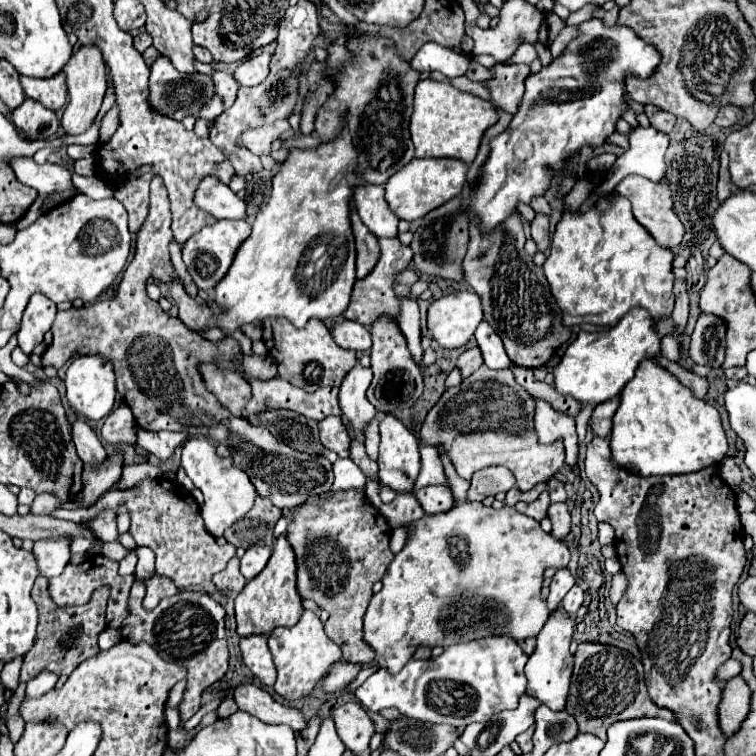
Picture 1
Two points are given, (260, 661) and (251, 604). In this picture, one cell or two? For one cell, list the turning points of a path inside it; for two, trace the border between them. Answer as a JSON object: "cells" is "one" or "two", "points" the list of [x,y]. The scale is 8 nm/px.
{"cells":"two","points":[[241,638],[255,634],[267,636]]}

